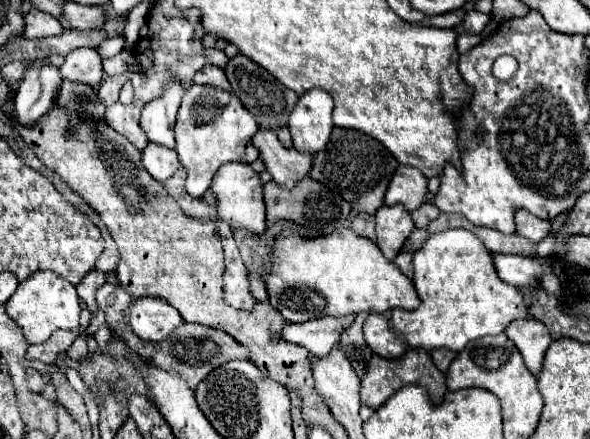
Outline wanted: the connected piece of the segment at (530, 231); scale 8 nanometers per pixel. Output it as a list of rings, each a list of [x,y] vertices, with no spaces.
[[[520,209],[520,211],[516,211],[516,229],[518,229],[516,231],[518,235],[526,237],[532,243],[538,243],[552,233],[552,223],[538,219],[538,217],[530,215],[528,211]]]

